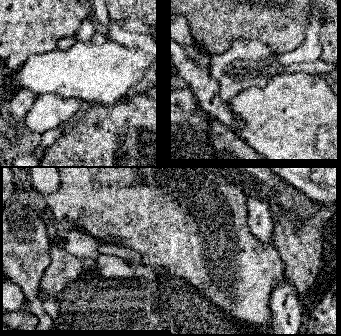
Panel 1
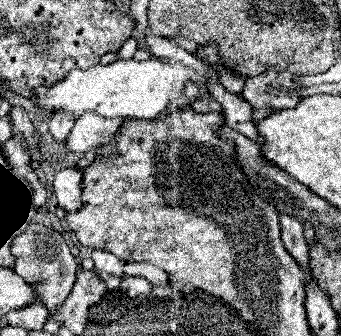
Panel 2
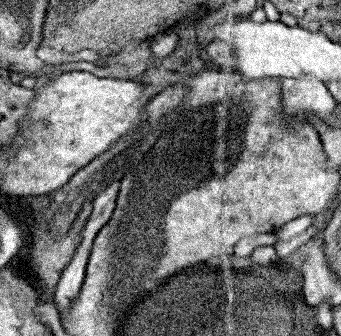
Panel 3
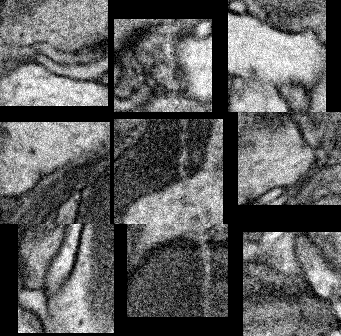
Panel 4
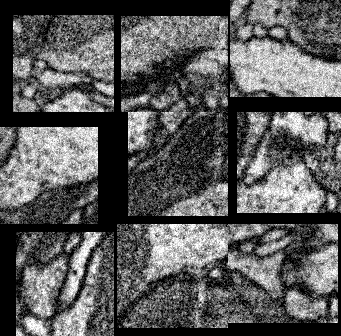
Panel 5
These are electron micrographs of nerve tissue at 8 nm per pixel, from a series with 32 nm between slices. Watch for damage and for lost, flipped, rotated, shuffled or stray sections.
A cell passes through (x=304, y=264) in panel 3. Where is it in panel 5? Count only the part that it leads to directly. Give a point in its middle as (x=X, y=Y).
(x=300, y=306)

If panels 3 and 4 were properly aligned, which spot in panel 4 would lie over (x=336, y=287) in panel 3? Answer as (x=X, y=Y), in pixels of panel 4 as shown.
(x=339, y=277)

